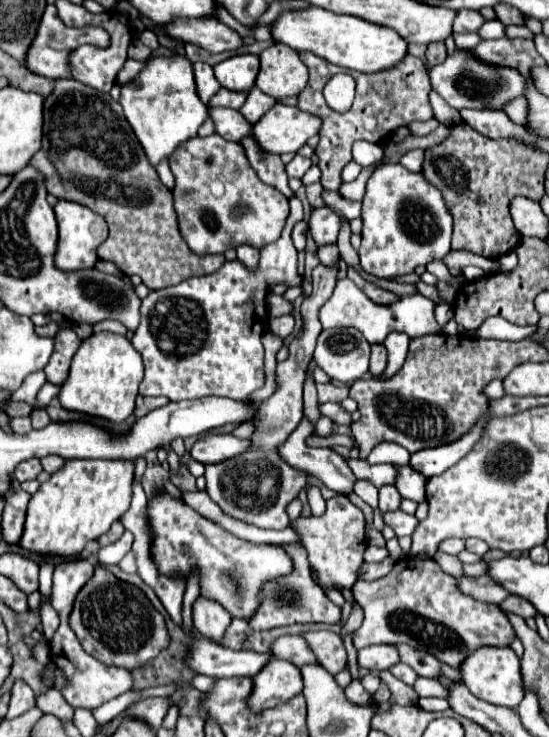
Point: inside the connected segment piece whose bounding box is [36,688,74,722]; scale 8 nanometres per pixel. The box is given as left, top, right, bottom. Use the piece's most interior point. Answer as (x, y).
(51, 702)

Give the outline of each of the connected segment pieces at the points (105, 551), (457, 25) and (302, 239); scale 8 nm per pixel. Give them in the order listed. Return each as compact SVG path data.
M126 530L118 542L114 542L114 544L104 546L104 548L98 550L98 562L100 564L118 564L130 552L132 540L134 540L134 536Z
M458 10L454 20L454 32L476 32L484 24L484 18L476 10Z
M302 220L292 230L292 240L294 240L296 250L304 250L304 246L306 246L306 234L308 234L308 224Z

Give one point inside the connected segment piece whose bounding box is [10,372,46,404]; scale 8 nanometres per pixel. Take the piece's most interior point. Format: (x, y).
(30, 386)

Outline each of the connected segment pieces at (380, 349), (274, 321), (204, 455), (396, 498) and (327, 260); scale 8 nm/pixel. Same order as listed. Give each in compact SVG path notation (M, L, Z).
M374 344L372 346L372 356L370 356L370 374L372 376L380 376L384 372L386 366L386 354L384 354L384 346L382 344Z
M290 314L280 316L280 318L270 318L270 332L272 334L286 338L292 334L292 330L294 330L294 318Z
M208 434L202 436L194 442L190 448L190 456L202 464L206 462L222 462L224 458L232 458L236 454L242 454L248 450L248 442L240 438L232 438L230 434L218 436L218 434Z
M382 486L380 488L380 510L388 512L388 510L398 510L400 508L400 494L396 490L396 486Z
M327 244L324 246L321 246L317 250L317 256L320 260L320 263L322 263L325 266L333 266L339 257L339 250L337 244Z

